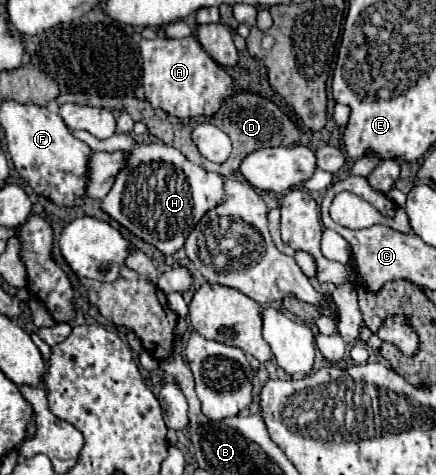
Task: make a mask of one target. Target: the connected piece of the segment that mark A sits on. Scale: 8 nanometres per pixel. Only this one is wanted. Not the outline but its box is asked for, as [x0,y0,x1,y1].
[139,35,235,119]

